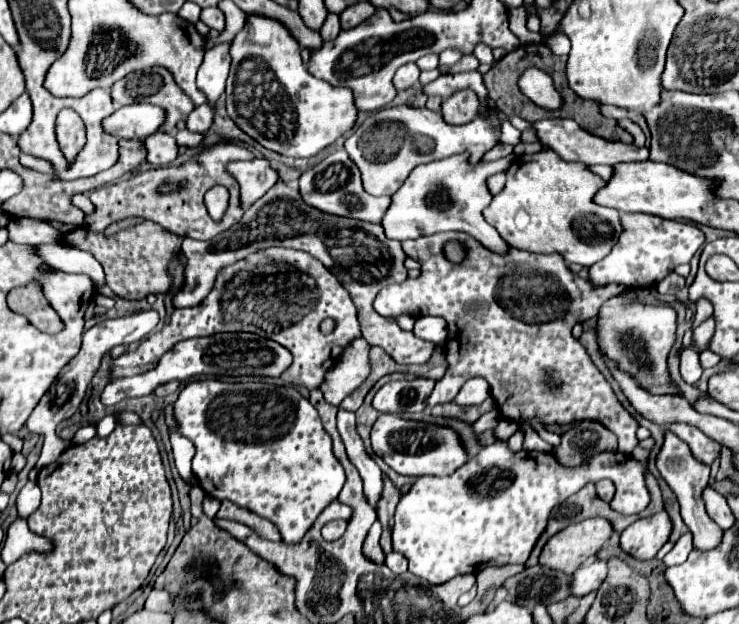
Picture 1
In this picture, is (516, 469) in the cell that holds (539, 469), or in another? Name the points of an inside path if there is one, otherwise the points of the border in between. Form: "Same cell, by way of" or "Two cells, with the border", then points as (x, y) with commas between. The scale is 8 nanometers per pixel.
Same cell, by way of (540, 473)

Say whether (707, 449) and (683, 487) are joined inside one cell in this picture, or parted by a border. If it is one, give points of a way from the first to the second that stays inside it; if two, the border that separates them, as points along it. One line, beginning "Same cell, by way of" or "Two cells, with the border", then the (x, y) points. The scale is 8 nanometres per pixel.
Two cells, with the border (668, 429), (675, 433), (682, 441), (685, 441), (685, 444), (688, 444), (692, 455), (699, 461), (699, 464), (710, 466)

